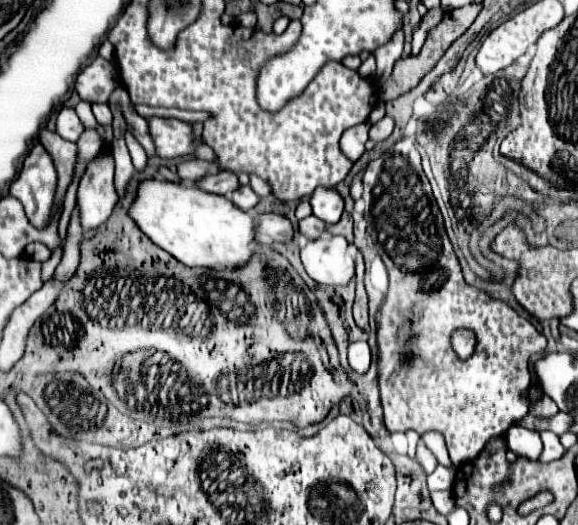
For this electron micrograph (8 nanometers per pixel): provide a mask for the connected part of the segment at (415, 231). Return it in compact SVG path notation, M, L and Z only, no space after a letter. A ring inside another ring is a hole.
M403 138L401 142L397 142L393 148L389 148L385 154L381 154L377 160L371 160L365 168L365 176L363 176L363 184L365 184L365 190L363 190L363 200L365 200L365 220L367 220L367 230L371 232L373 240L375 240L375 246L379 246L379 254L381 258L385 260L385 266L387 266L387 272L389 272L389 292L385 296L385 302L379 310L379 320L377 320L377 356L379 356L379 390L381 390L381 404L383 404L383 412L385 412L385 428L389 430L389 434L395 434L395 432L407 432L407 430L415 430L419 436L423 436L425 432L429 430L435 430L435 432L441 432L443 438L445 438L445 444L447 444L447 450L449 450L449 456L451 456L451 462L455 466L461 466L463 462L471 462L473 458L479 456L479 452L485 448L485 444L491 440L491 438L497 438L497 436L503 436L517 420L521 420L527 412L529 412L529 390L531 388L541 388L541 384L535 380L533 376L533 368L531 368L531 356L537 356L537 354L543 354L547 350L547 338L543 334L539 334L535 330L535 326L521 318L513 308L509 308L507 304L503 302L497 302L493 298L489 298L485 292L477 290L477 288L471 288L465 284L463 280L463 274L461 274L461 266L457 262L457 256L451 248L451 242L445 234L445 228L443 228L443 218L441 218L441 212L437 208L437 202L431 194L431 186L429 186L429 180L427 176L423 174L423 168L421 168L421 158L419 158L419 152L417 152L417 146L415 146L415 140L413 138ZM455 330L471 330L477 338L477 344L475 344L475 354L471 354L467 360L461 360L457 356L457 352L453 350L451 346L451 334Z

